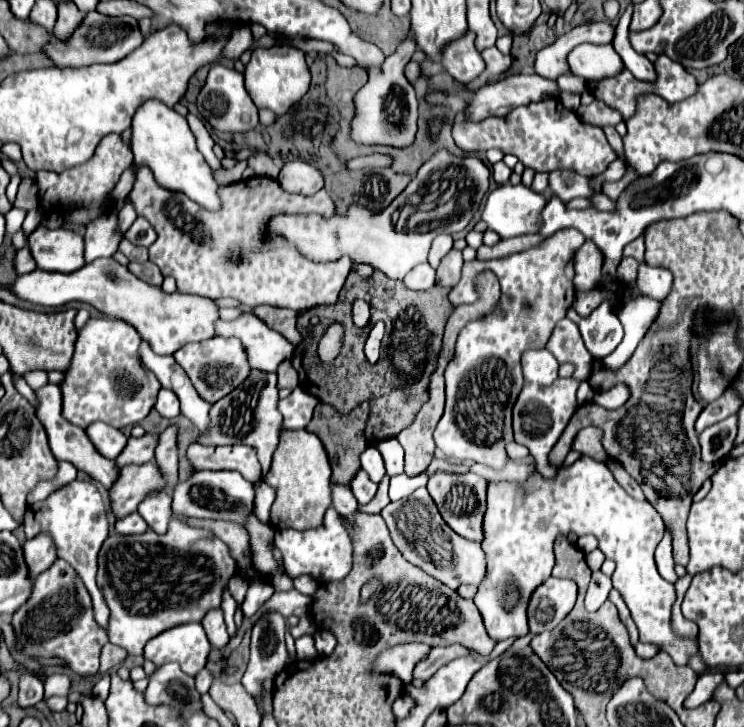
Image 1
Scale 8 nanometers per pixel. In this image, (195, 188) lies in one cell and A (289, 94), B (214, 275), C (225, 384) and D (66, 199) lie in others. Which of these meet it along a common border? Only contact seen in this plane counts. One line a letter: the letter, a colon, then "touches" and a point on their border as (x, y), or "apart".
A: apart
B: touches (183, 193)
C: apart
D: touches (132, 155)

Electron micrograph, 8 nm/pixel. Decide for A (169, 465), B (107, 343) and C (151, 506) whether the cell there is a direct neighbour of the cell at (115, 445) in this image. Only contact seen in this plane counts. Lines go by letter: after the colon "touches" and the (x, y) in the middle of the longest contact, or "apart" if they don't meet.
A: apart
B: touches (104, 422)
C: apart

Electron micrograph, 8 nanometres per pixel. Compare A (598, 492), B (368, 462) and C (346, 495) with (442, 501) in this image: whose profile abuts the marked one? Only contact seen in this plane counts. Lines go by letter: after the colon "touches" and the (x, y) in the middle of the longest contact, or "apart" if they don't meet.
A: touches (485, 513)
B: apart
C: apart

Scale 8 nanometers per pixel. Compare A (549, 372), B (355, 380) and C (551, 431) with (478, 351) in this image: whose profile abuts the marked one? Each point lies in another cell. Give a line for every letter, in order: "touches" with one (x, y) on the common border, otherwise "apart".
A: touches (521, 360)
B: touches (449, 298)
C: touches (512, 412)

